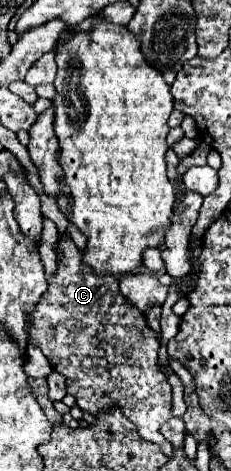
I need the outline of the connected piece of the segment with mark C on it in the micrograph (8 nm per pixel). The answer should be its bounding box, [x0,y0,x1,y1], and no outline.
[28,233,172,455]

